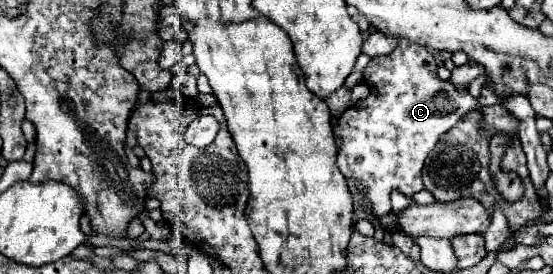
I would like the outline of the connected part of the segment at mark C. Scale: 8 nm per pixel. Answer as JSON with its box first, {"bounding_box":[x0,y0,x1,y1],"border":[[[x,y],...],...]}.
{"bounding_box":[334,38,518,218],"border":[[[402,38],[400,44],[396,46],[394,52],[384,54],[380,58],[372,58],[370,64],[362,70],[362,78],[370,88],[370,96],[366,100],[360,100],[352,104],[336,122],[334,126],[334,136],[342,140],[338,148],[338,168],[340,172],[354,182],[354,188],[360,194],[358,206],[364,208],[370,204],[370,210],[374,216],[382,218],[392,212],[390,206],[390,192],[400,190],[407,197],[413,197],[418,190],[422,190],[422,166],[430,150],[436,146],[440,136],[452,128],[468,110],[480,110],[484,114],[482,124],[484,126],[494,126],[500,132],[510,132],[512,128],[518,130],[518,120],[502,106],[480,106],[476,98],[468,94],[464,86],[454,86],[452,82],[444,82],[436,74],[438,64],[432,56],[430,50],[424,50],[422,46],[416,46],[408,38]]]}

